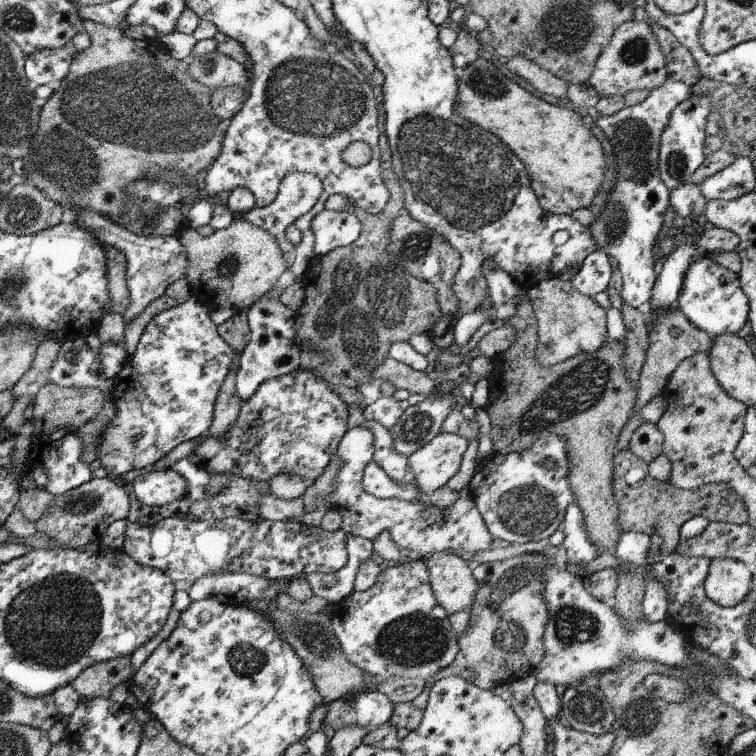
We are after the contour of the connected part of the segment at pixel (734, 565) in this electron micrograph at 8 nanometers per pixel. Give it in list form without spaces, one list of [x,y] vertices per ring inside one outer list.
[[[714,557],[708,561],[709,571],[704,578],[704,588],[706,596],[713,603],[718,604],[722,608],[734,608],[740,602],[746,600],[748,592],[752,590],[752,574],[748,569],[748,565],[741,560],[735,558],[720,558]]]

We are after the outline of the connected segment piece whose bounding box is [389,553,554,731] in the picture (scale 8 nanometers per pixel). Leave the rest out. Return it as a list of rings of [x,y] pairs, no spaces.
[[[527,553],[503,561],[480,564],[473,570],[474,578],[478,583],[478,590],[470,608],[470,624],[468,624],[467,630],[458,636],[458,648],[460,650],[458,650],[456,658],[450,666],[427,679],[424,690],[412,702],[393,704],[393,712],[389,721],[392,725],[397,728],[408,728],[411,731],[418,728],[427,706],[429,691],[440,679],[459,676],[482,690],[490,690],[492,686],[501,682],[511,682],[536,672],[536,668],[538,668],[538,664],[544,658],[545,653],[543,634],[548,620],[548,605],[542,598],[542,588],[544,588],[544,564],[549,561],[554,560],[541,554]]]

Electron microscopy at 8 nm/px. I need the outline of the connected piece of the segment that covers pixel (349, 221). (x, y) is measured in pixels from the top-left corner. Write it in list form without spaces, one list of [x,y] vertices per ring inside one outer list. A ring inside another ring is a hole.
[[[323,209],[312,220],[314,252],[319,258],[336,247],[347,247],[359,237],[360,220],[348,212]]]

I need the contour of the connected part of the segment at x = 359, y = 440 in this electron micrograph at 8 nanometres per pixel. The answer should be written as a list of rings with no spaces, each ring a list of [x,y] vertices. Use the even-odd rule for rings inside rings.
[[[364,426],[348,429],[340,441],[336,456],[344,462],[336,474],[336,490],[330,494],[331,506],[342,516],[341,529],[346,534],[374,540],[382,532],[388,532],[396,546],[413,556],[456,550],[456,552],[476,552],[488,550],[492,544],[492,536],[474,504],[468,488],[460,490],[458,500],[445,509],[429,507],[425,501],[416,503],[402,498],[379,499],[361,487],[361,477],[366,464],[373,460],[375,451],[374,436]]]

